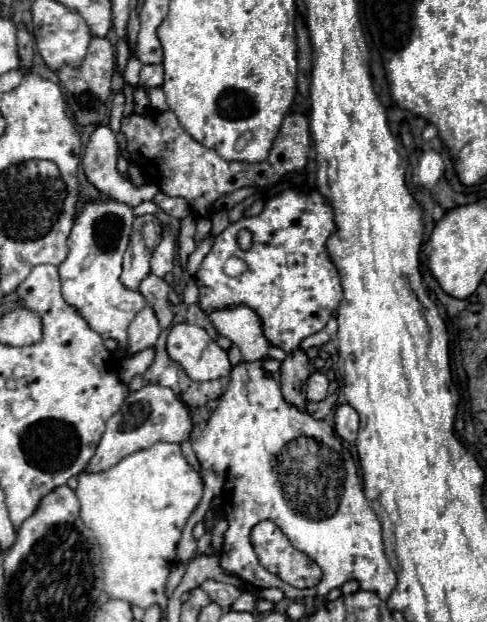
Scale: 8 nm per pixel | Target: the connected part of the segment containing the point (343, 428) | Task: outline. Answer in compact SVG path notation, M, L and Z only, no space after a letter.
M342 404L342 406L336 408L334 430L346 442L354 442L356 440L356 434L358 434L358 414L356 414L356 410L350 404Z

